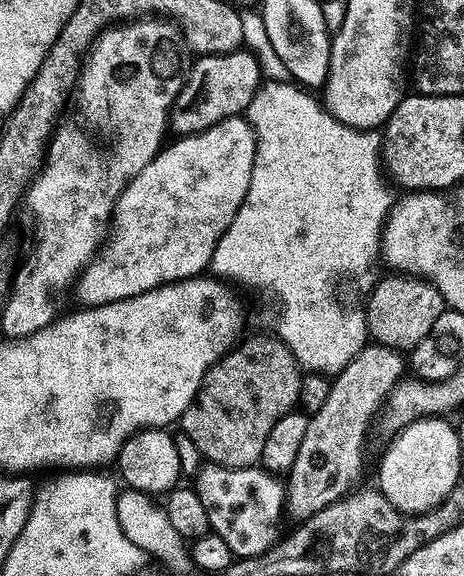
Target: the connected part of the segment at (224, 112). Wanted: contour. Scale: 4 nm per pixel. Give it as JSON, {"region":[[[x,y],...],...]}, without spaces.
{"region":[[[243,52],[209,53],[200,56],[199,62],[190,66],[187,83],[172,109],[171,125],[176,134],[200,133],[225,119],[246,114],[265,74],[259,70],[259,61],[254,55]]]}

